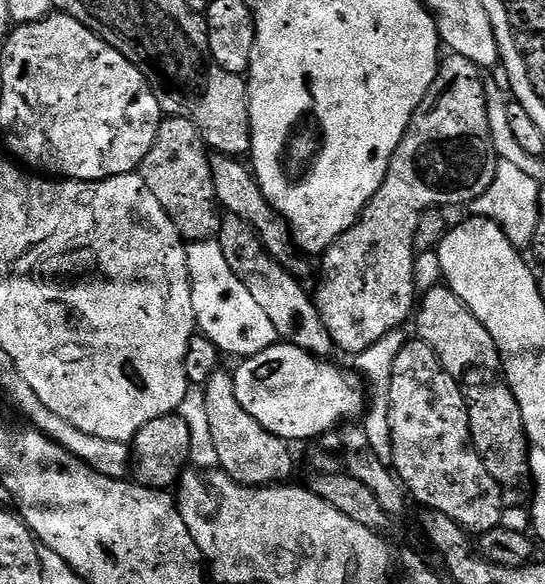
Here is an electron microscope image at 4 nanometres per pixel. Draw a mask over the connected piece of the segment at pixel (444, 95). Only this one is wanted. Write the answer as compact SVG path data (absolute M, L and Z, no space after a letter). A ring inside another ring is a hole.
M449 52L441 60L440 69L436 73L436 78L430 87L430 91L426 91L422 103L418 103L418 111L414 111L414 115L406 127L406 135L402 135L402 143L398 143L398 147L390 159L390 167L386 171L386 179L382 183L382 187L378 187L378 191L374 191L370 203L360 212L360 217L354 223L354 227L350 227L331 247L324 250L322 254L324 266L320 269L320 286L314 289L314 300L318 315L322 319L326 331L330 333L333 346L339 352L341 349L342 352L350 353L350 355L360 354L366 351L368 347L372 347L383 336L390 334L395 329L400 329L403 326L403 321L407 317L409 320L413 316L414 310L418 305L418 290L416 288L416 280L414 279L414 267L416 266L416 258L418 256L416 252L416 232L418 231L418 223L422 214L428 209L458 204L460 201L460 188L463 185L465 202L471 203L478 200L482 195L486 195L486 190L490 188L490 183L494 183L498 158L496 156L496 148L494 147L494 139L490 135L488 101L484 98L485 82L483 80L480 81L480 77L482 77L482 70L474 63L470 63L470 59L462 59L462 55Z

